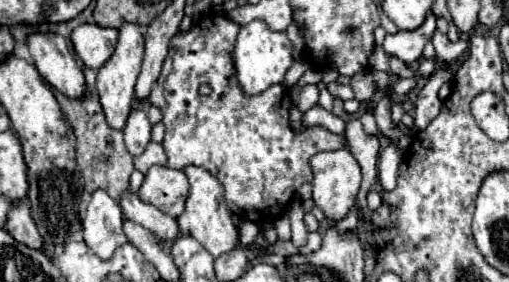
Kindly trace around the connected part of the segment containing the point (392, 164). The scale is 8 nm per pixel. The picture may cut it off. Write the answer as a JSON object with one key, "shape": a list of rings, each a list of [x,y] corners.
{"shape":[[[388,145],[382,149],[378,159],[378,179],[384,191],[392,191],[396,187],[396,171],[400,165],[400,155],[394,145]]]}

